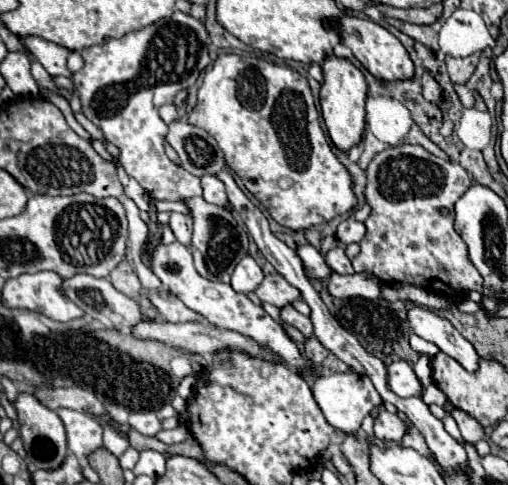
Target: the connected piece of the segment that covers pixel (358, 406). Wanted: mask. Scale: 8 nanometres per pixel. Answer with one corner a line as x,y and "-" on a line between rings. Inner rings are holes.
349,370
345,374
325,372
323,376
319,376
317,380
311,382
311,390
313,390
313,396
315,396
325,420
331,426
335,426
337,430
343,430
343,432
359,430
363,418
383,406
381,396
377,394
371,378
365,376
365,374
357,374
353,370

